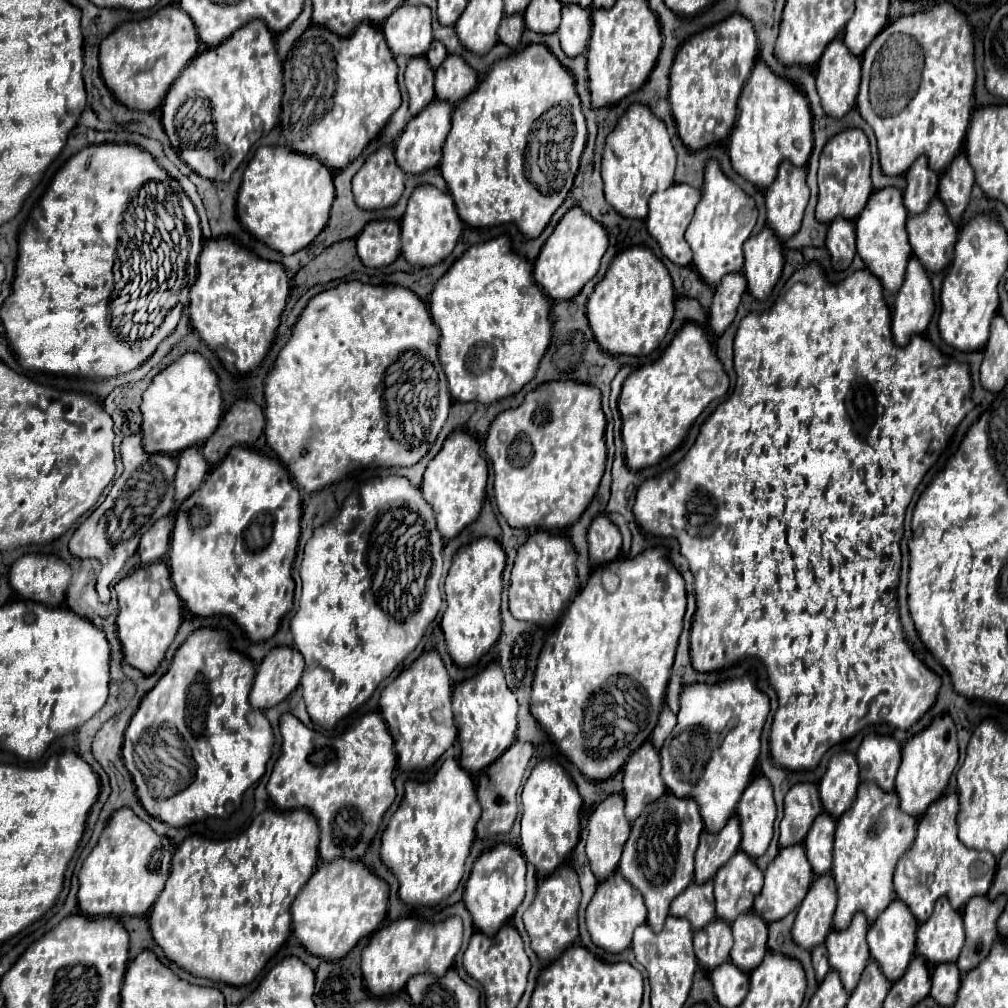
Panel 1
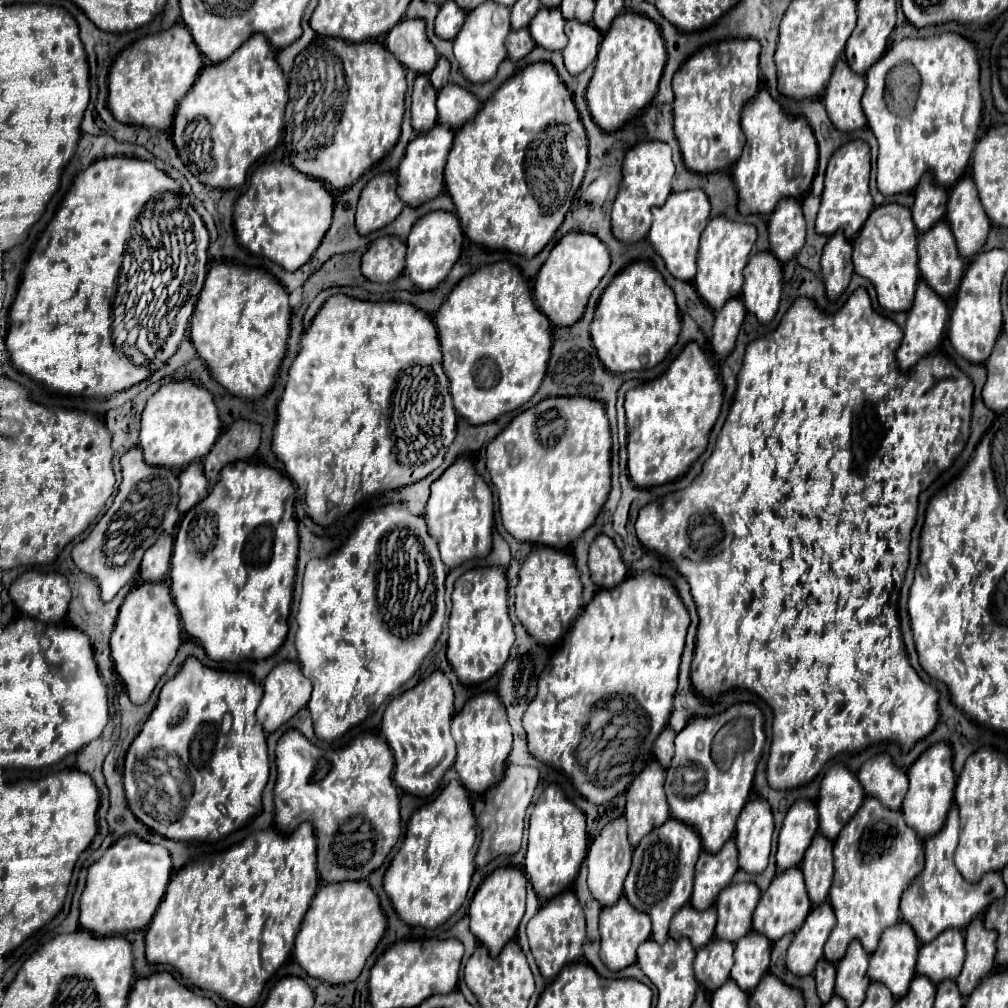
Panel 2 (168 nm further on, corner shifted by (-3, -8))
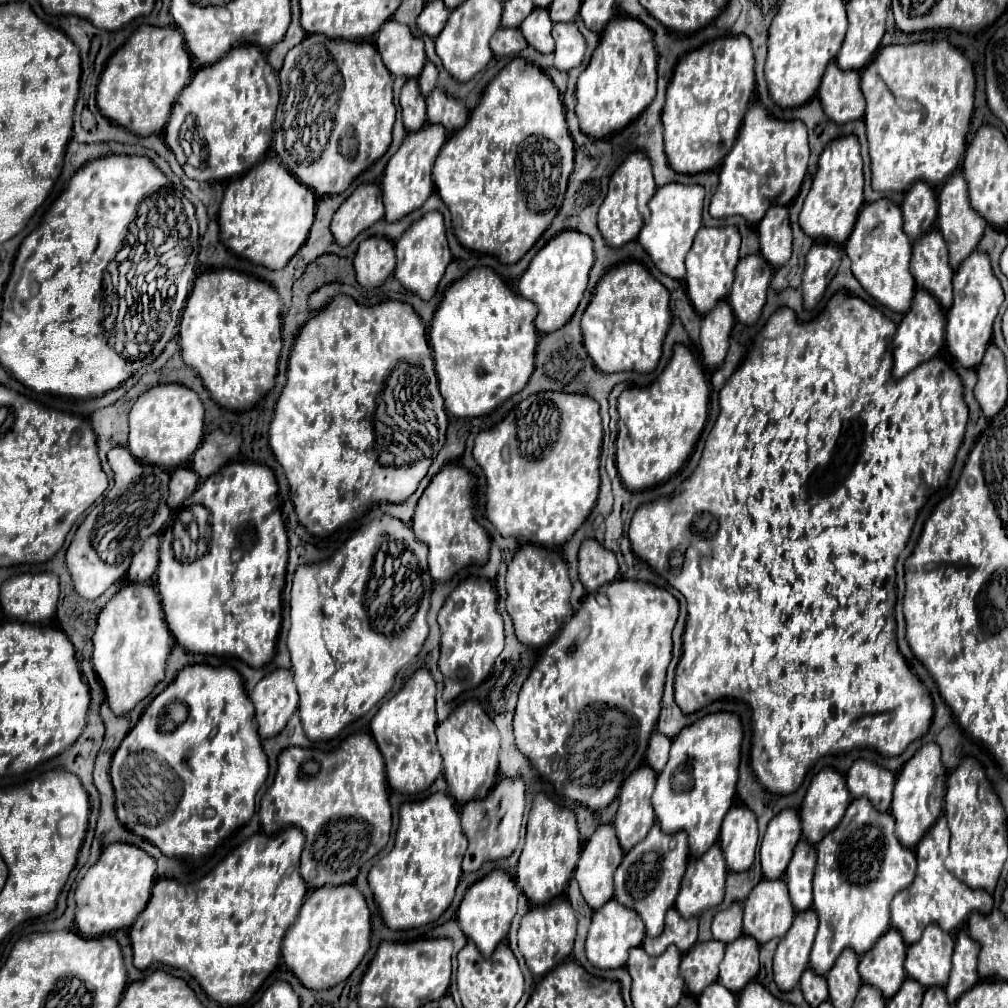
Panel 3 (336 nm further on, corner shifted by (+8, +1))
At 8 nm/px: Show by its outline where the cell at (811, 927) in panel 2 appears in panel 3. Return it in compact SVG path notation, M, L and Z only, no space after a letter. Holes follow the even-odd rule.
M815 911L797 913L791 929L779 941L773 957L773 979L781 991L793 991L809 965L809 953L817 931Z

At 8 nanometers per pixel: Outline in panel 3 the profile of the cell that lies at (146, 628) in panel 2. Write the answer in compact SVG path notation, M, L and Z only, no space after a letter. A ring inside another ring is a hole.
M129 583L103 607L93 633L93 671L97 673L105 701L115 715L127 715L165 677L165 661L173 649L173 637L161 615L159 595L153 585Z

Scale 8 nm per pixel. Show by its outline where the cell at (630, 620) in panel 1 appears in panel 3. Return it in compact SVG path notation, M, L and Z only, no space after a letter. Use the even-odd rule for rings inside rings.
M619 579L619 581L613 581L613 583L609 583L605 587L605 595L607 595L607 605L599 605L595 595L587 595L583 599L581 609L571 617L571 621L567 621L567 625L561 629L557 639L553 639L553 643L549 643L549 647L545 649L541 661L533 667L533 671L529 673L529 679L523 683L523 687L519 691L517 711L515 711L515 719L513 719L513 731L515 731L517 747L529 759L529 763L539 771L539 775L549 779L559 795L563 795L563 797L567 797L571 801L577 801L577 803L581 803L581 805L585 805L585 807L589 807L593 811L605 809L617 797L621 783L637 767L643 765L647 743L649 743L651 733L655 731L659 711L661 711L665 671L667 671L667 665L671 661L671 631L673 631L677 615L679 615L677 599L669 591L665 591L661 587L655 587L651 583Z

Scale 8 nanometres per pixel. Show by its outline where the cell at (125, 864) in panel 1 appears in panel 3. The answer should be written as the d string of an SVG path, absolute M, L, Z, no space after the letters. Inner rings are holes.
M113 843L103 849L99 861L87 871L75 891L75 925L85 937L101 937L117 929L127 929L145 909L155 885L155 859L129 843Z

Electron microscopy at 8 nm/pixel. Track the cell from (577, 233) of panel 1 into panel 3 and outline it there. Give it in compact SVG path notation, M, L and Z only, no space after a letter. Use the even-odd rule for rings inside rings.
M579 231L559 233L533 257L527 271L519 279L519 295L537 305L535 327L541 333L557 331L571 319L571 315L579 307L579 301L587 289L589 269L593 261L595 261L593 243L589 235Z

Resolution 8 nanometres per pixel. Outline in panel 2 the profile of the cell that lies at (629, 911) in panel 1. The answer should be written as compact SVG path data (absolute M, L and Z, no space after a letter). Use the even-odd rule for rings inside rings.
M620 896L620 900L614 906L606 906L600 912L600 958L602 962L618 972L630 964L636 962L636 948L648 940L652 934L652 924L650 918L644 912L638 912L628 904L626 896Z

